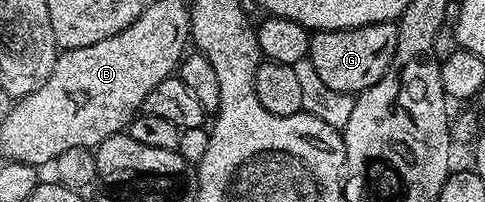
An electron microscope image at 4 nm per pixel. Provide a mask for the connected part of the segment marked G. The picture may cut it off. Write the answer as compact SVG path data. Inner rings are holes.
M376 22L368 26L356 26L348 30L324 30L314 32L310 38L309 60L316 66L316 74L332 90L357 94L376 86L384 78L384 70L392 66L396 54L398 25L394 22Z

